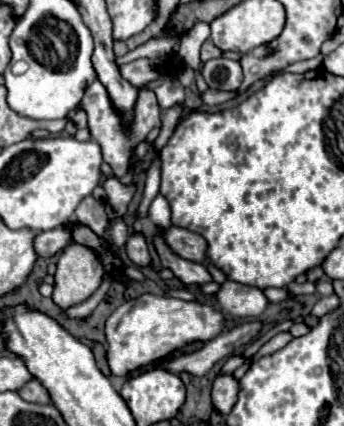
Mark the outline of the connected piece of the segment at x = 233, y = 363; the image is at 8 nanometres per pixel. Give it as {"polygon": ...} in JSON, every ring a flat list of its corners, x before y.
{"polygon":[[241,354,232,355,228,360,225,362,223,367,221,368,219,374,229,374,233,373,236,369,239,370,239,366,245,362,245,358,241,356]]}

